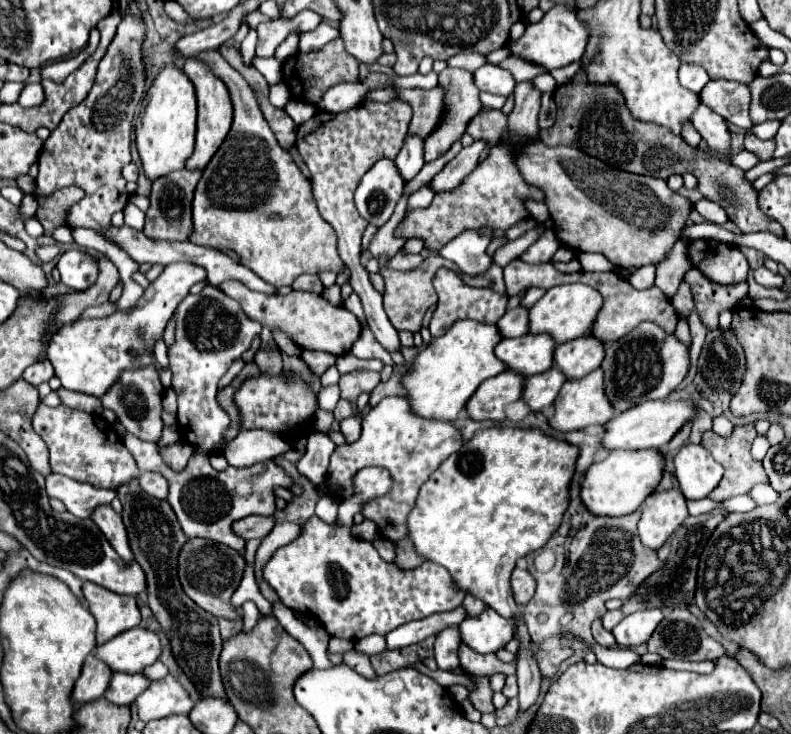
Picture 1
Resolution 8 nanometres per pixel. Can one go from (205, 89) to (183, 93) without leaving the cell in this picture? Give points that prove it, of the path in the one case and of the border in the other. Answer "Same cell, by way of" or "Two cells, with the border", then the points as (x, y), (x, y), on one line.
Two cells, with the border (182, 69), (192, 80), (197, 97), (195, 149), (192, 155), (188, 157), (185, 169)

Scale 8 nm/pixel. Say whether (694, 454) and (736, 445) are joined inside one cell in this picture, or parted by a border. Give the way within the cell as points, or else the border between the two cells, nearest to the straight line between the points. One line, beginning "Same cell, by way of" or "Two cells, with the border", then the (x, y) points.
Two cells, with the border (700, 444), (725, 469), (720, 484), (710, 493), (709, 498)

